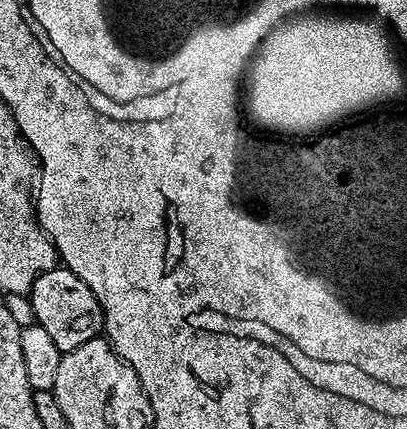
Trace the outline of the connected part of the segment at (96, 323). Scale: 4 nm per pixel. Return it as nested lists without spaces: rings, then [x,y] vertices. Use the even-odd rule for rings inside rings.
[[[58,265],[46,273],[42,273],[34,281],[30,298],[34,305],[36,326],[50,333],[54,345],[58,345],[61,353],[78,349],[78,345],[86,345],[86,341],[97,338],[104,330],[104,314],[98,297],[94,297],[94,289],[78,277],[69,267]]]

